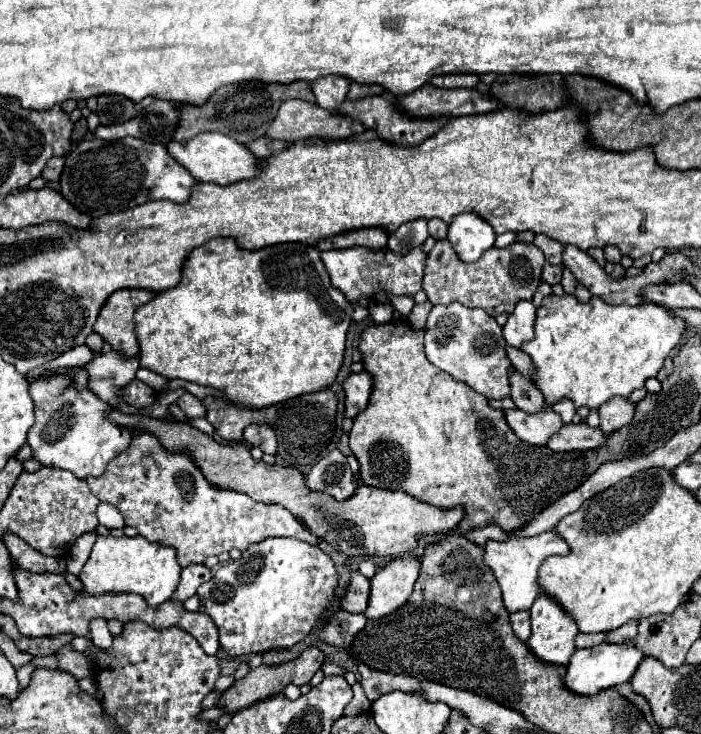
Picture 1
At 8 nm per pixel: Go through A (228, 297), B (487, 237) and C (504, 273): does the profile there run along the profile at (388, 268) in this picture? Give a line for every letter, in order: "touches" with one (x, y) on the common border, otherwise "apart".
A: touches (331, 282)
B: apart
C: touches (423, 271)

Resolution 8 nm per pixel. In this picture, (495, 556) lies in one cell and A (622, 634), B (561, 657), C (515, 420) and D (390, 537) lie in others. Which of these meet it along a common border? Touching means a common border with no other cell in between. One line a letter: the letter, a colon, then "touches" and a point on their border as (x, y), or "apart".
A: apart
B: touches (534, 600)
C: apart
D: apart

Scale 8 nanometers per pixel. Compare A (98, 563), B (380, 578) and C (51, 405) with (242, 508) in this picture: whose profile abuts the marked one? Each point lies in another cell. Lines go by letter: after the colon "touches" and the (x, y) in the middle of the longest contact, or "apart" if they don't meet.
A: touches (163, 544)
B: apart
C: touches (110, 459)

